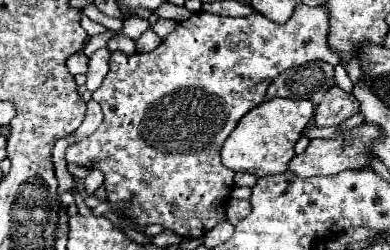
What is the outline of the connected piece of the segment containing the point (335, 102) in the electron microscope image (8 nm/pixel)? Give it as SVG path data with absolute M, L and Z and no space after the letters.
M330 87L314 111L314 123L318 127L338 127L342 121L356 115L358 109L360 103L352 93L346 93L340 87Z

